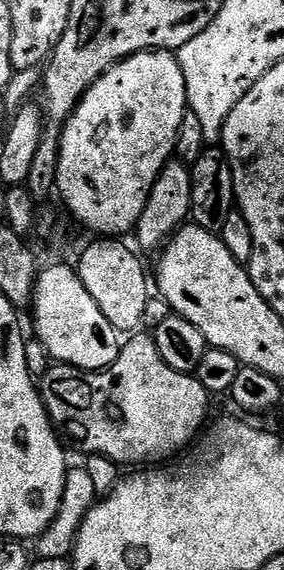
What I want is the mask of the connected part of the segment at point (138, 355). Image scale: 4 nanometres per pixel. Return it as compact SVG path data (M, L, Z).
M147 332L132 333L120 345L115 363L107 369L78 370L75 366L51 364L38 387L52 426L68 443L71 441L73 445L80 446L84 455L100 454L120 464L128 462L131 468L140 464L163 464L174 459L180 451L192 445L193 439L208 421L207 389L199 383L195 374L182 374L169 368L161 352L157 352L154 337Z

